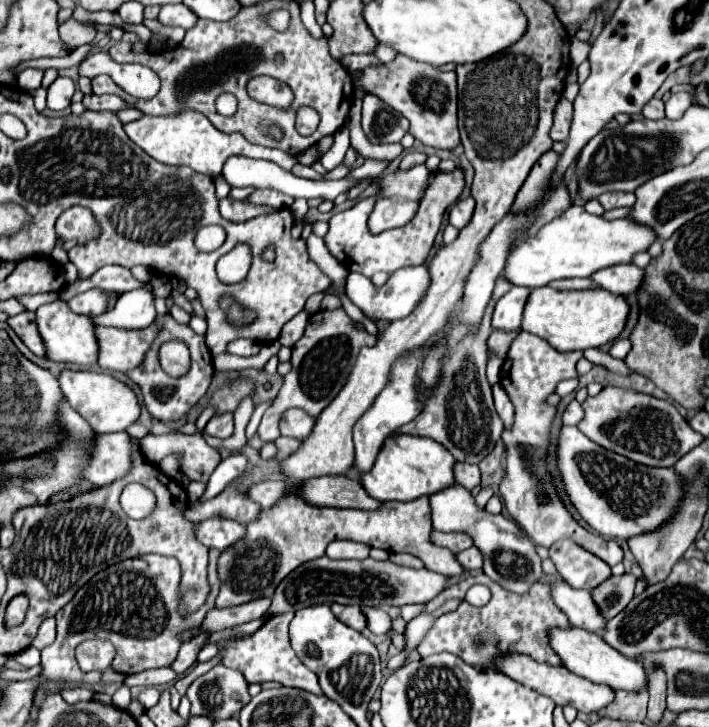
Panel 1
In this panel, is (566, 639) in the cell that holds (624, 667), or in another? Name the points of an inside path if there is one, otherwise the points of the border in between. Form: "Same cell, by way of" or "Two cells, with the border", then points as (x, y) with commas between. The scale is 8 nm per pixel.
Same cell, by way of (583, 665)

